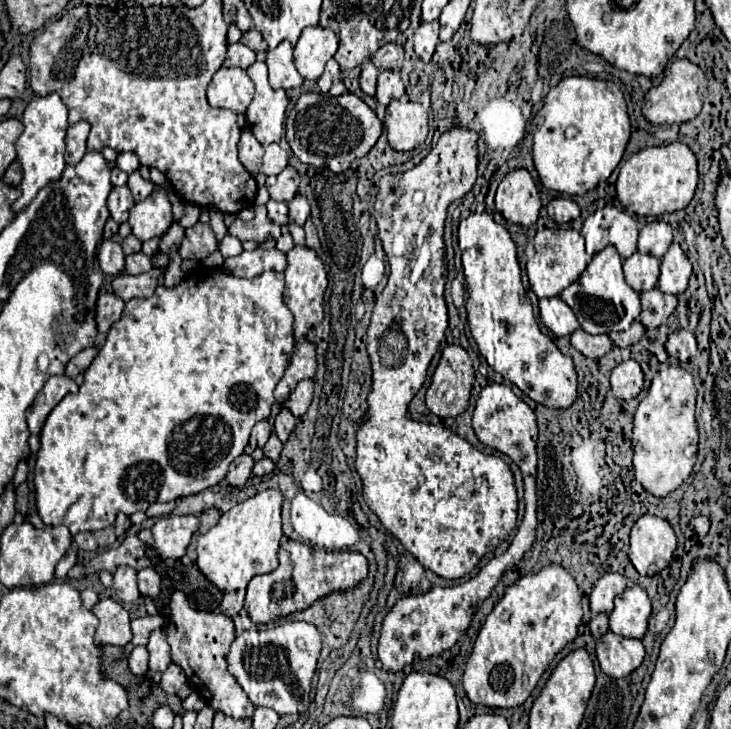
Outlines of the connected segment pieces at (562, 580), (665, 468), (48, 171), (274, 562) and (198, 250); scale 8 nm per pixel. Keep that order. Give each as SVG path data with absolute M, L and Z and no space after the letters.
M550 564L506 586L500 602L478 632L464 670L464 690L474 704L490 708L520 706L536 688L548 662L578 634L582 592L568 570Z
M666 366L658 370L644 400L638 404L632 432L634 472L644 490L654 496L666 496L676 490L694 468L698 446L694 404L696 386L690 372L682 366Z
M56 92L40 98L34 96L22 116L22 124L24 130L20 134L20 138L16 140L16 152L18 152L18 162L22 164L24 170L24 178L20 184L20 192L22 196L12 204L14 212L24 210L32 198L38 194L40 188L44 188L50 180L58 180L66 162L64 162L64 150L66 150L66 130L68 130L68 108L64 106L64 102L60 100L60 96Z
M264 490L254 498L248 498L236 504L232 510L222 514L220 522L210 528L206 534L198 536L198 568L200 572L214 582L222 592L246 590L248 582L258 574L268 574L278 568L278 544L282 538L282 492Z
M196 222L192 228L186 230L184 242L180 246L180 256L184 260L196 260L196 262L200 262L206 256L210 256L216 248L218 248L218 242L216 242L216 238L212 234L210 224Z

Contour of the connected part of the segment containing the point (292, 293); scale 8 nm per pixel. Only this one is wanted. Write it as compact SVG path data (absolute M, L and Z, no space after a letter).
M294 246L288 252L288 268L286 268L286 288L284 288L284 304L294 314L294 336L296 340L304 340L310 328L316 328L324 318L324 292L328 286L328 274L320 260L320 256L308 246Z

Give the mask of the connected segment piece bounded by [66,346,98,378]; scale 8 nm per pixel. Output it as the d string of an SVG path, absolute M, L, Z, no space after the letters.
M94 346L82 350L80 354L76 354L76 356L68 362L68 366L66 366L66 376L76 378L78 374L84 374L84 370L92 364L92 360L96 358L96 354L98 354L98 348L94 348Z

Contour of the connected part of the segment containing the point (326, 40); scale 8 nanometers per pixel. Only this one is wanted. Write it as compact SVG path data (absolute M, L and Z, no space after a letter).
M312 26L304 28L298 44L294 46L294 64L302 78L318 80L324 72L326 62L338 50L338 36L332 30Z

